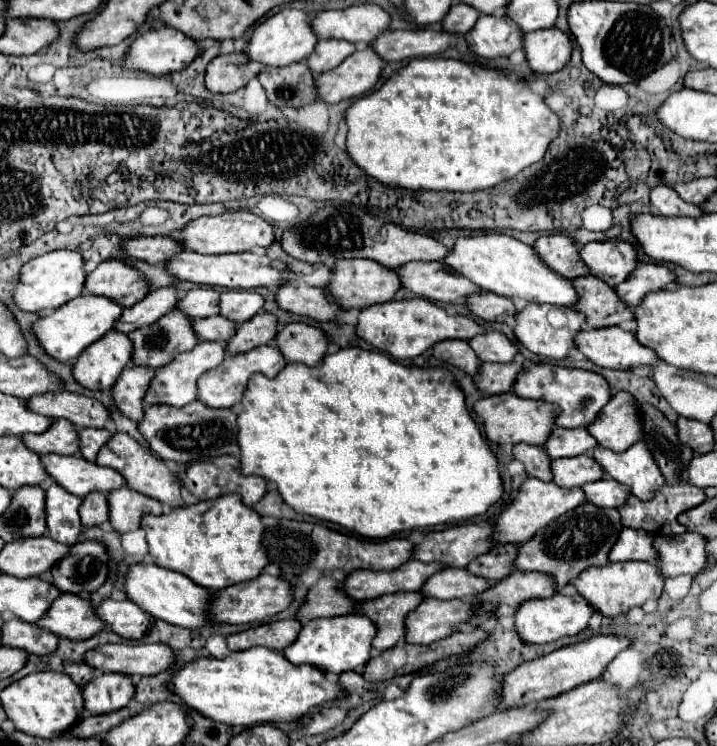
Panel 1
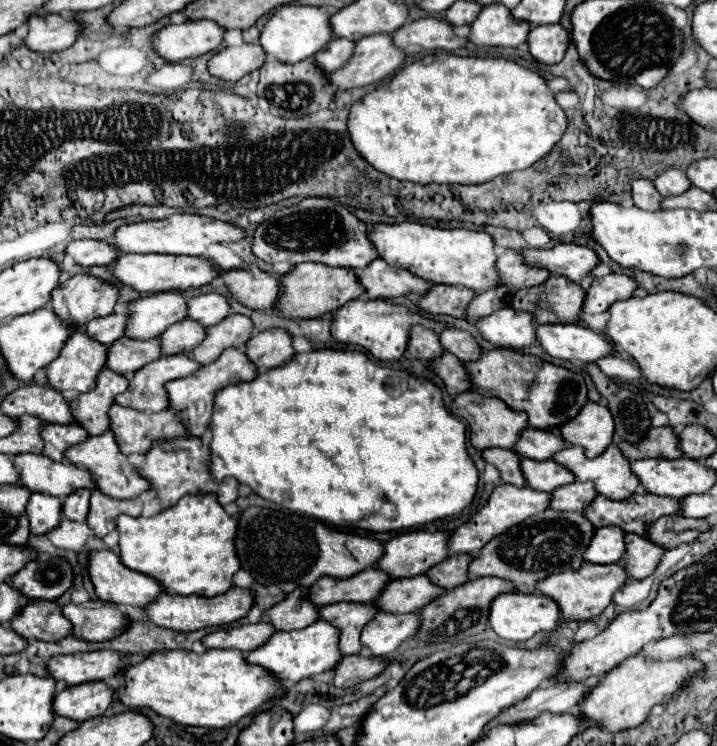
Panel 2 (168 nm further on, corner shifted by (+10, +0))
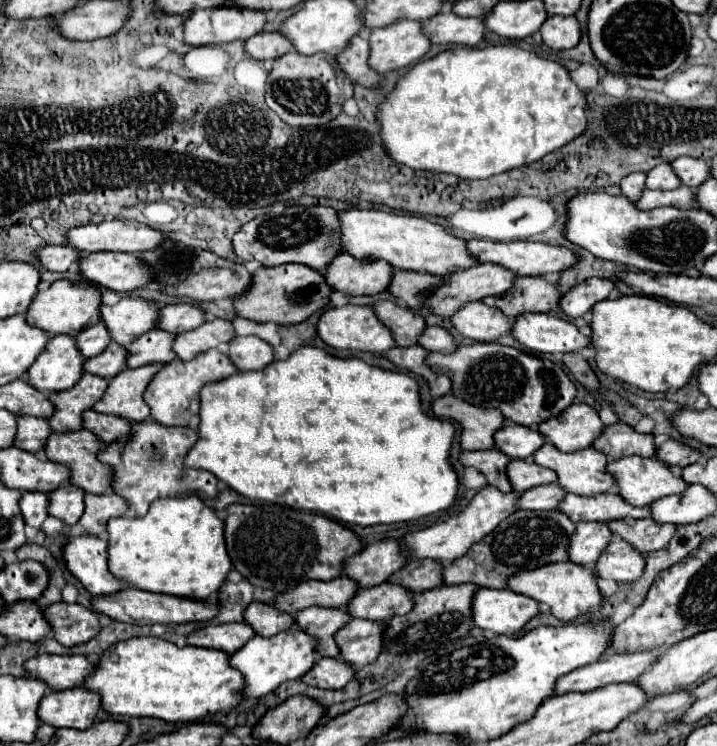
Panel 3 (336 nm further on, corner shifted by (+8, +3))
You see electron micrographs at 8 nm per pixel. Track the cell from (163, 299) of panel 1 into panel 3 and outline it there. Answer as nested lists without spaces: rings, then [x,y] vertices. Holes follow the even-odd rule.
[[[99,322],[99,324],[95,324],[95,326],[91,326],[91,328],[85,328],[83,332],[79,332],[77,338],[75,338],[75,342],[77,342],[79,352],[81,352],[85,358],[91,358],[91,356],[101,354],[101,352],[109,346],[111,336],[109,336],[105,324]]]

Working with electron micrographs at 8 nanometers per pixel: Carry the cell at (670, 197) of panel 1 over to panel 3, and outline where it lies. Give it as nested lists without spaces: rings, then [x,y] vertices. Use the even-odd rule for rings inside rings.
[[[643,172],[627,174],[627,176],[621,180],[619,188],[621,188],[621,194],[627,196],[631,202],[639,200],[639,196],[641,196],[641,192],[643,192],[643,188],[645,188],[645,174],[643,174]]]

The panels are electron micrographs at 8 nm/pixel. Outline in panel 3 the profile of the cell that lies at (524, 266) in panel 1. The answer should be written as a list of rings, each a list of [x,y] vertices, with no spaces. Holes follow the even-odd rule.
[[[347,208],[339,212],[339,230],[341,230],[341,252],[351,254],[359,260],[385,260],[399,270],[429,272],[437,276],[449,276],[455,270],[471,268],[479,264],[465,248],[465,240],[447,234],[445,228],[427,222],[419,216],[393,214],[383,210],[359,210]],[[411,264],[411,266],[405,266]],[[415,264],[415,266],[413,266]],[[419,268],[419,270],[417,270]]]

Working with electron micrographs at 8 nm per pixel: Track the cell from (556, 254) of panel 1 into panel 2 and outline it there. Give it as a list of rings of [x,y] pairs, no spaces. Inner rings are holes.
[[[505,249],[501,251],[497,259],[497,269],[501,275],[501,281],[507,287],[523,289],[531,285],[541,285],[549,277],[549,271],[541,271],[541,267],[533,267],[521,259],[521,251]]]

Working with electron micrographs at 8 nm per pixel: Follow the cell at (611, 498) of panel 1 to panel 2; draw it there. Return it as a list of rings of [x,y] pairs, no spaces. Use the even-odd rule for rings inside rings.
[[[571,483],[565,487],[559,487],[551,493],[551,509],[555,511],[583,511],[587,503],[591,503],[597,497],[597,491],[593,491],[593,483]]]

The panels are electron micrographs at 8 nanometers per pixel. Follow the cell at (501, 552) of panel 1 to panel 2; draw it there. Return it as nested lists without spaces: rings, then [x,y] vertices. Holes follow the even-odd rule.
[[[475,553],[449,555],[443,563],[431,567],[431,571],[427,571],[427,575],[431,577],[433,583],[437,583],[445,589],[459,587],[469,581],[469,563],[473,557],[477,557],[477,555]]]

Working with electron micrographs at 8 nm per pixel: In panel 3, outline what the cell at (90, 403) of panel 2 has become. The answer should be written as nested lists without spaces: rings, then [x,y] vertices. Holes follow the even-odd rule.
[[[83,374],[83,378],[69,390],[51,392],[49,400],[55,408],[53,416],[47,420],[53,432],[75,432],[81,430],[81,414],[89,410],[107,390],[109,380],[93,374]]]

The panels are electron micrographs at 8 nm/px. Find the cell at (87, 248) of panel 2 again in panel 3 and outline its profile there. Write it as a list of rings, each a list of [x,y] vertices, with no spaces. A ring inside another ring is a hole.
[[[43,246],[43,248],[35,250],[35,256],[43,264],[45,270],[65,272],[65,270],[75,268],[77,266],[75,262],[79,262],[79,258],[83,254],[71,246]]]

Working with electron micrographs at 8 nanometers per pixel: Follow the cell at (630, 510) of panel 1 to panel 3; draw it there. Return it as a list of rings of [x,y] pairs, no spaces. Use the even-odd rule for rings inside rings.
[[[567,494],[559,502],[559,512],[571,516],[573,522],[593,520],[593,522],[609,522],[615,518],[647,518],[649,508],[629,506],[619,494],[597,494],[597,496],[577,496]]]

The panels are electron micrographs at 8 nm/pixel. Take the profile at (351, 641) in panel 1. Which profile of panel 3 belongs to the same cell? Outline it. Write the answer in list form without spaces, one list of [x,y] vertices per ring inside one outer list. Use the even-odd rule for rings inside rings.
[[[289,628],[287,632],[279,632],[271,638],[253,636],[239,652],[229,656],[229,664],[241,672],[245,680],[243,698],[263,698],[265,694],[273,692],[279,684],[287,680],[297,680],[305,672],[311,670],[319,656],[315,654],[315,640],[299,628]]]

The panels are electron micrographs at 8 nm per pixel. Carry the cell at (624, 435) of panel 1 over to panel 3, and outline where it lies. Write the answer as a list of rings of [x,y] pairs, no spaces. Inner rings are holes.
[[[573,404],[563,414],[539,424],[537,430],[561,452],[575,452],[593,444],[603,430],[603,422],[595,408],[587,404]]]

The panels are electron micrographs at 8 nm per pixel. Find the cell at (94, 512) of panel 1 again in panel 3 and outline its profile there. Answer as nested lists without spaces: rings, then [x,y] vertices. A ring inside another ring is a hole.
[[[61,484],[55,492],[49,494],[49,514],[73,526],[83,514],[83,496],[85,492],[73,484]]]

